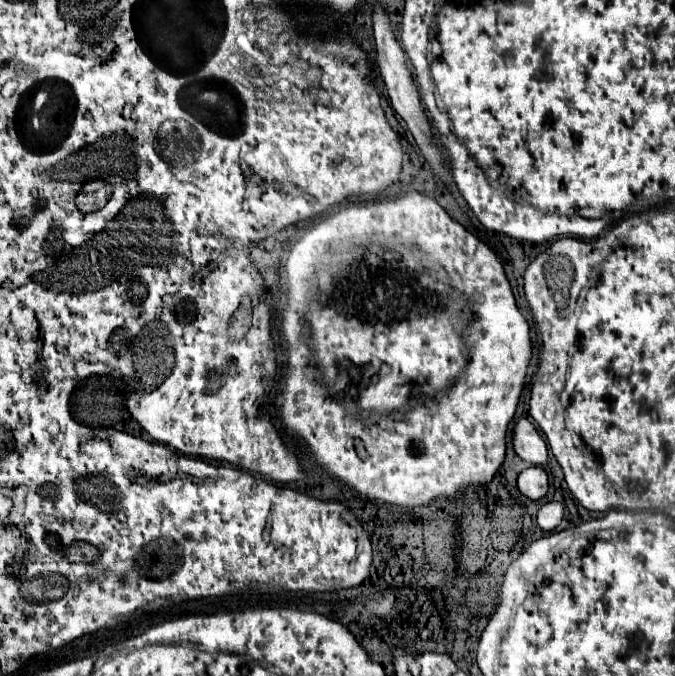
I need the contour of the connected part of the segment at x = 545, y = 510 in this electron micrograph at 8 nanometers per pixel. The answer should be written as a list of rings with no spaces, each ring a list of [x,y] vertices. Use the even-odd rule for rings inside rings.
[[[549,502],[549,504],[541,506],[541,510],[537,514],[537,526],[545,532],[551,532],[557,528],[561,518],[563,518],[563,506],[559,502]]]

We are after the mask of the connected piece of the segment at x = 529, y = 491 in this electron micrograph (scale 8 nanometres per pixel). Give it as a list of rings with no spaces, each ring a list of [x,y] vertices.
[[[531,466],[527,470],[523,470],[517,478],[517,488],[523,496],[531,498],[531,500],[539,500],[547,494],[549,490],[549,478],[547,472],[541,466]]]

